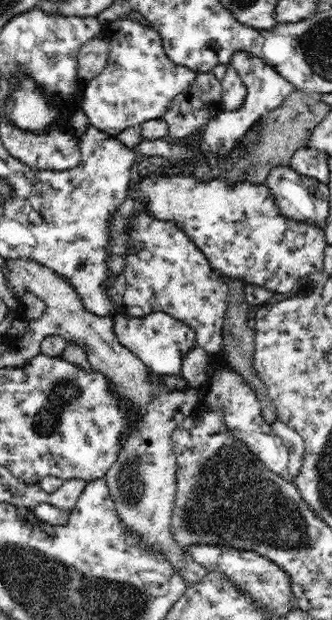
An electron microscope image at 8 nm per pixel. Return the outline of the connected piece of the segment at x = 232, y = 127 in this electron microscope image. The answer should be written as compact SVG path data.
M235 52L231 57L230 64L236 68L243 79L247 95L244 103L238 109L234 109L234 111L222 109L202 129L206 148L219 157L225 157L231 153L232 149L236 148L236 143L244 137L244 133L248 132L250 125L259 121L265 112L275 110L279 103L284 101L285 97L294 90L294 86L278 74L270 64L248 52Z

